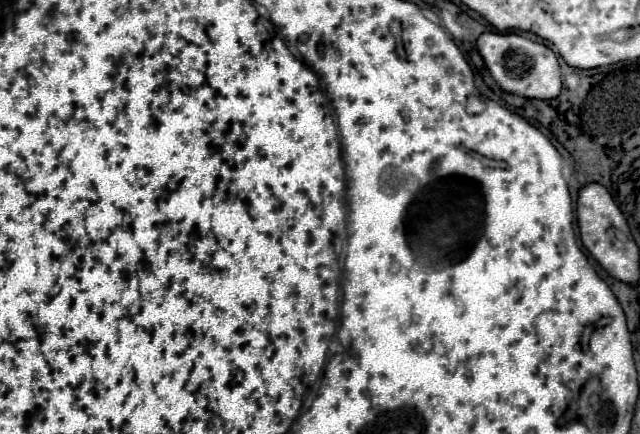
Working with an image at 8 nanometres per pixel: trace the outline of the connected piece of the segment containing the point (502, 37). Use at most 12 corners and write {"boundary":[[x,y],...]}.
{"boundary":[[485,31],[479,53],[503,91],[555,99],[555,53],[517,33]]}

